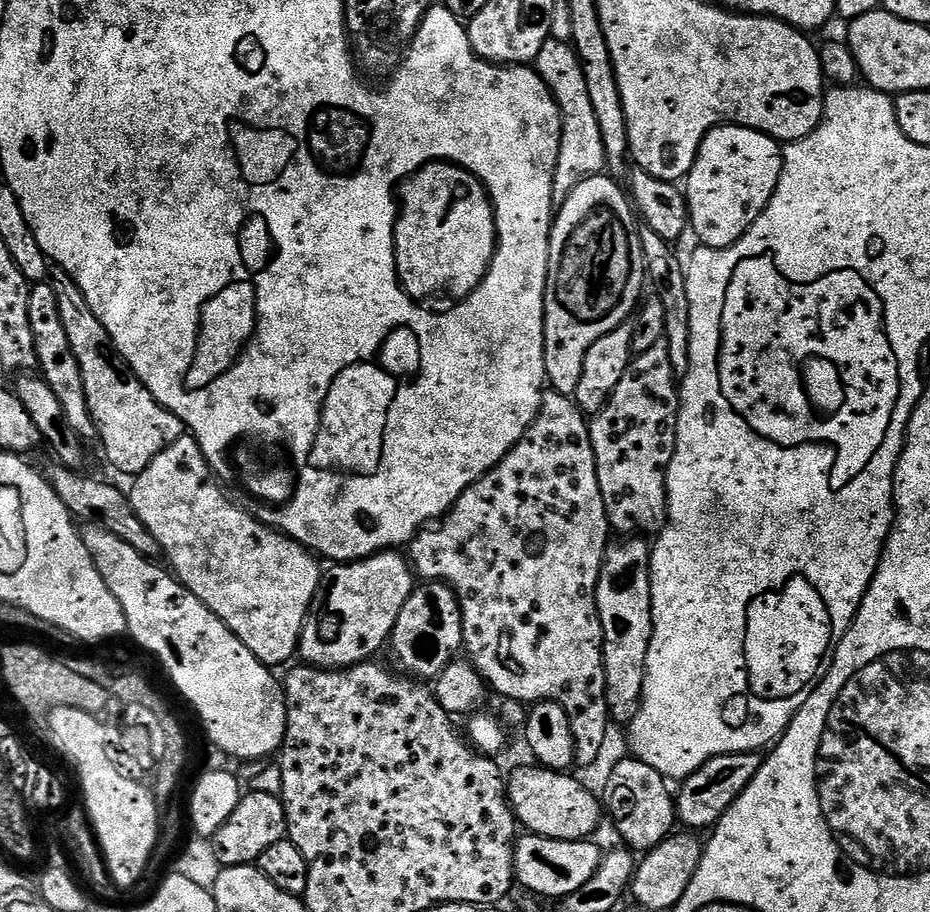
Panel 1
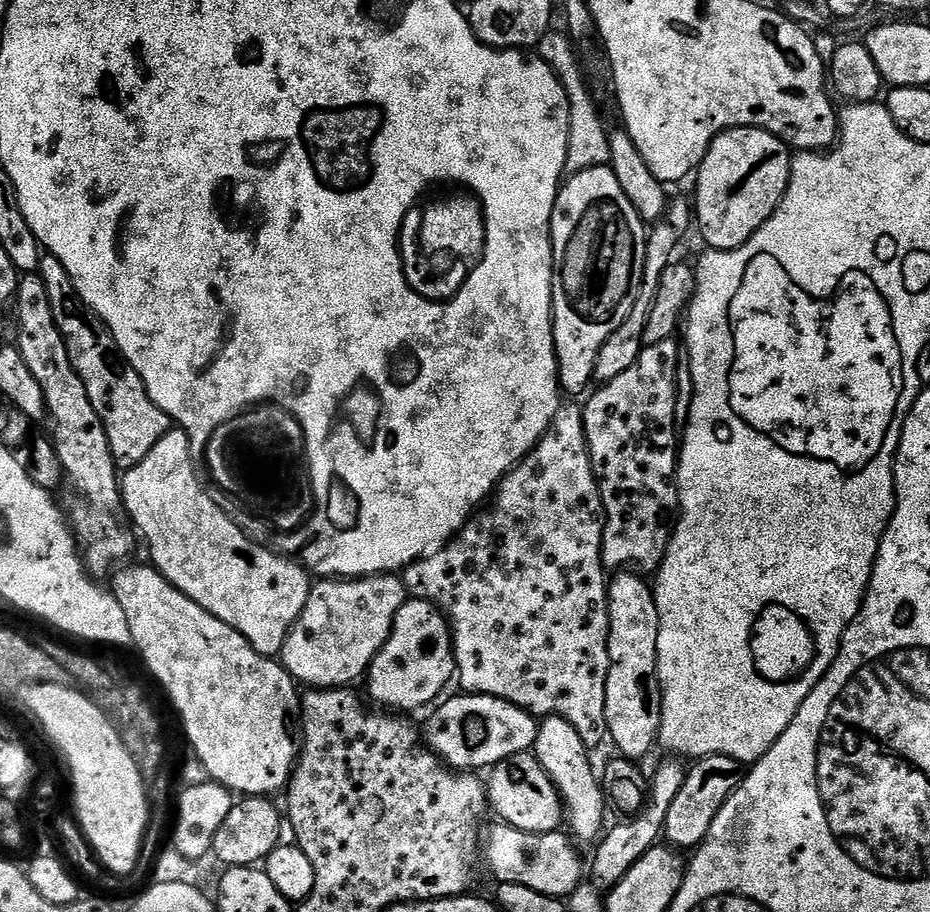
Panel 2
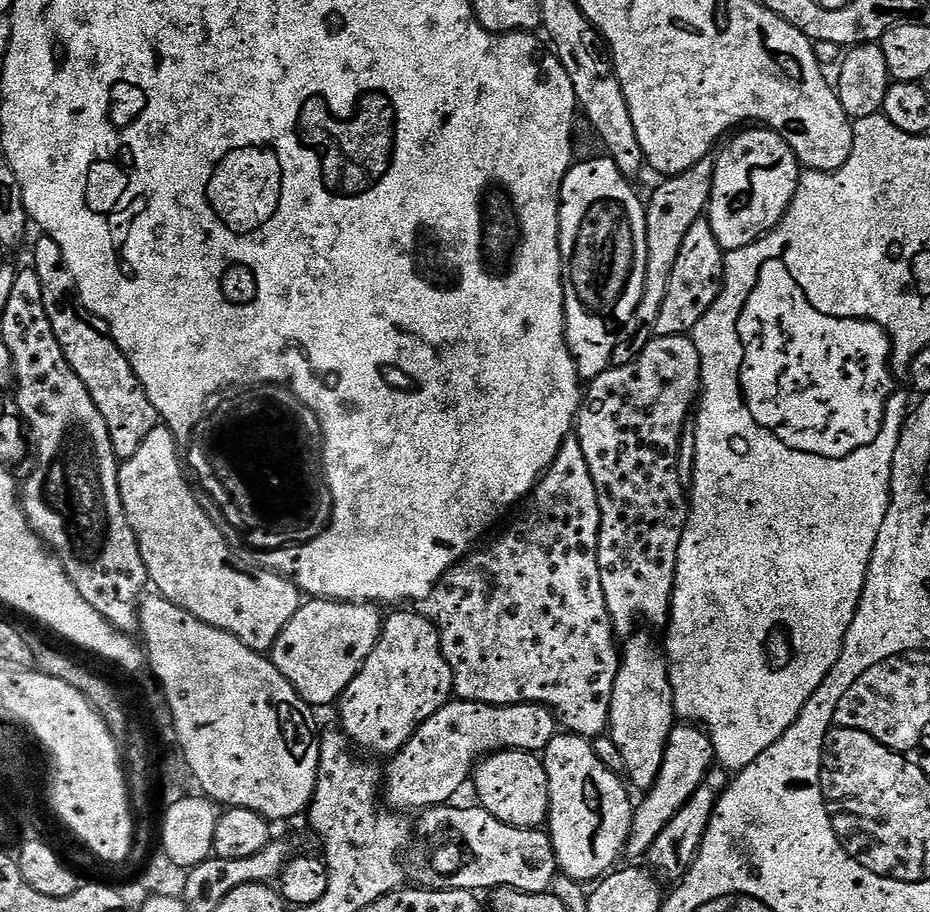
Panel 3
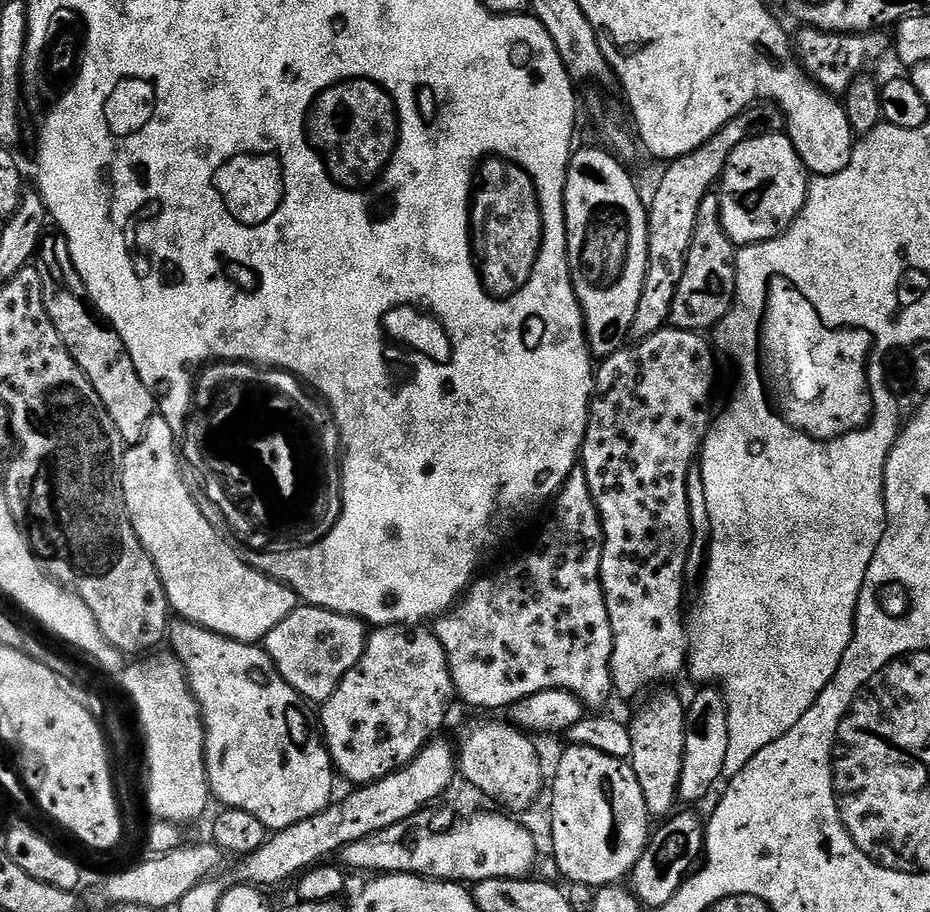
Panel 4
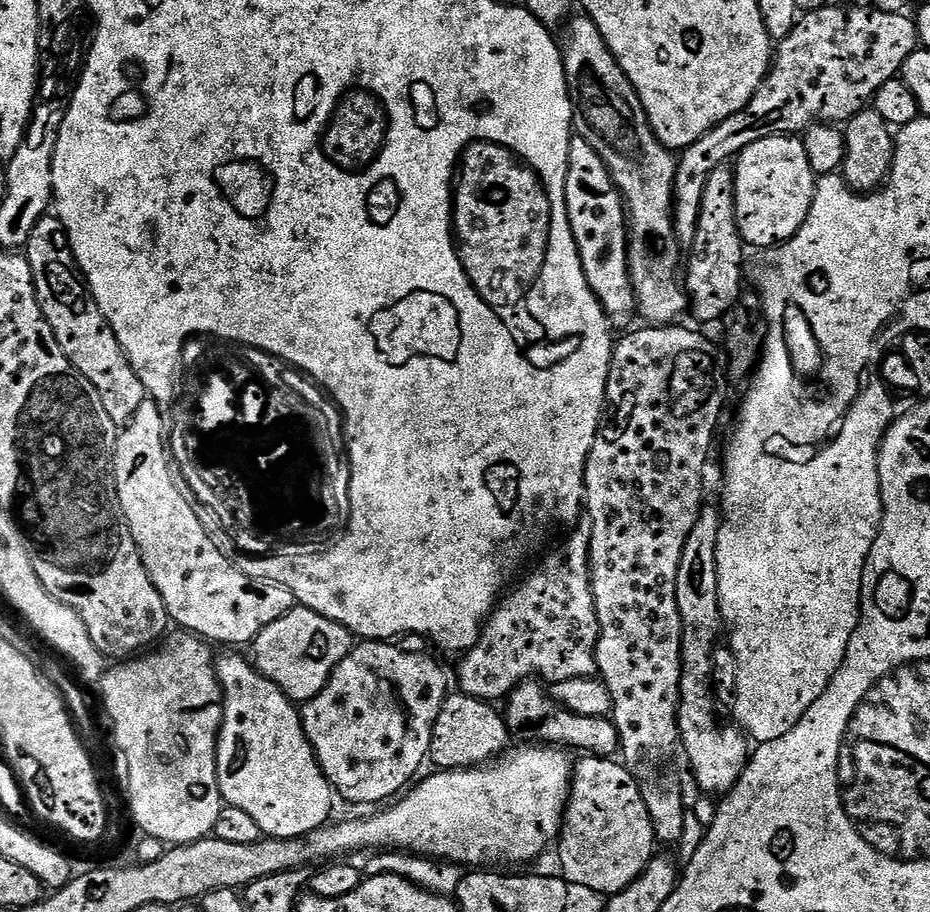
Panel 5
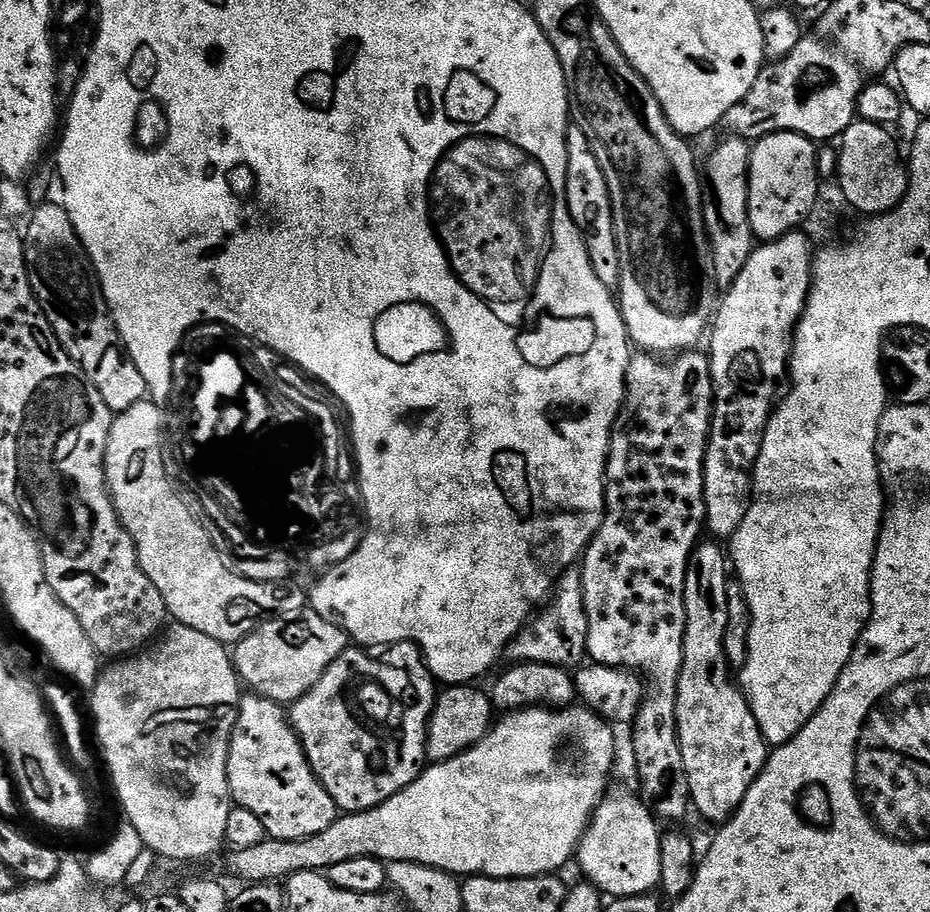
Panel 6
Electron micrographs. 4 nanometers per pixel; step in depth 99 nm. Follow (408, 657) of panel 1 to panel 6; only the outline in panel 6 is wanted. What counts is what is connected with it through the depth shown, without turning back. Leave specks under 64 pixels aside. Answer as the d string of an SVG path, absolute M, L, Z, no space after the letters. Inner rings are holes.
M360 646L345 647L342 655L318 678L316 685L290 705L290 723L304 747L308 765L330 798L334 798L337 809L344 814L379 808L420 777L428 751L428 718L432 715L438 695L437 685L427 675L418 677L412 683L403 671L380 662L376 664L364 652L367 651ZM366 672L382 678L382 682L386 682L390 688L406 688L400 736L381 746L366 730L368 720L356 717L344 697L348 688L355 689L360 685Z

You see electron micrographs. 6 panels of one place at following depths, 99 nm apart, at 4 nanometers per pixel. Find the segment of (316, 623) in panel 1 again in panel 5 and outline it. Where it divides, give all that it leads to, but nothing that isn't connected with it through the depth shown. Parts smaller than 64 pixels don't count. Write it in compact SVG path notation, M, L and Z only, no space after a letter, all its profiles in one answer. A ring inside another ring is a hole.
M297 606L256 635L250 656L261 674L277 684L289 700L307 702L326 686L338 662L342 662L353 647L354 637L348 629L314 610Z

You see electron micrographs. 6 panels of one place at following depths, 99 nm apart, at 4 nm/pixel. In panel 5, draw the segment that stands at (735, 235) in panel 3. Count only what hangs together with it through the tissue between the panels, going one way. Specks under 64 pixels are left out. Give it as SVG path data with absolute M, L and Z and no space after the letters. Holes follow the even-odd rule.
M795 135L790 136L767 136L740 151L740 155L734 161L736 173L736 221L740 238L749 249L768 248L775 249L777 246L794 238L806 222L810 214L812 199L816 193L818 174L810 166L808 151L803 139Z

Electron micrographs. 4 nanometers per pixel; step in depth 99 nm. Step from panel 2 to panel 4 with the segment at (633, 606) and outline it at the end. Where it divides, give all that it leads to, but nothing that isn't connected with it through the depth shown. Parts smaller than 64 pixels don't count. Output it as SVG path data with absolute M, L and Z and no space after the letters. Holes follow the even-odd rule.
M660 692L657 696L649 695L644 708L633 714L628 724L630 734L629 757L634 774L638 778L638 786L642 786L642 798L646 798L649 817L664 818L673 811L672 806L678 802L680 788L680 774L682 770L681 758L684 756L684 714L685 705L672 692Z

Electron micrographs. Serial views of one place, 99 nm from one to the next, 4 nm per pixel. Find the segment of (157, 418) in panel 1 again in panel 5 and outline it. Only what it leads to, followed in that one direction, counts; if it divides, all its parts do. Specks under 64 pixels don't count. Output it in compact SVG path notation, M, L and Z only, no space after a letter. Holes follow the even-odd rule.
M47 214L34 226L26 255L32 267L36 297L46 322L50 322L54 330L54 338L58 338L58 346L62 346L72 365L94 382L94 390L98 390L106 414L110 414L117 426L126 426L138 414L146 393L114 330L88 289L88 281L74 258L68 232L59 216Z

